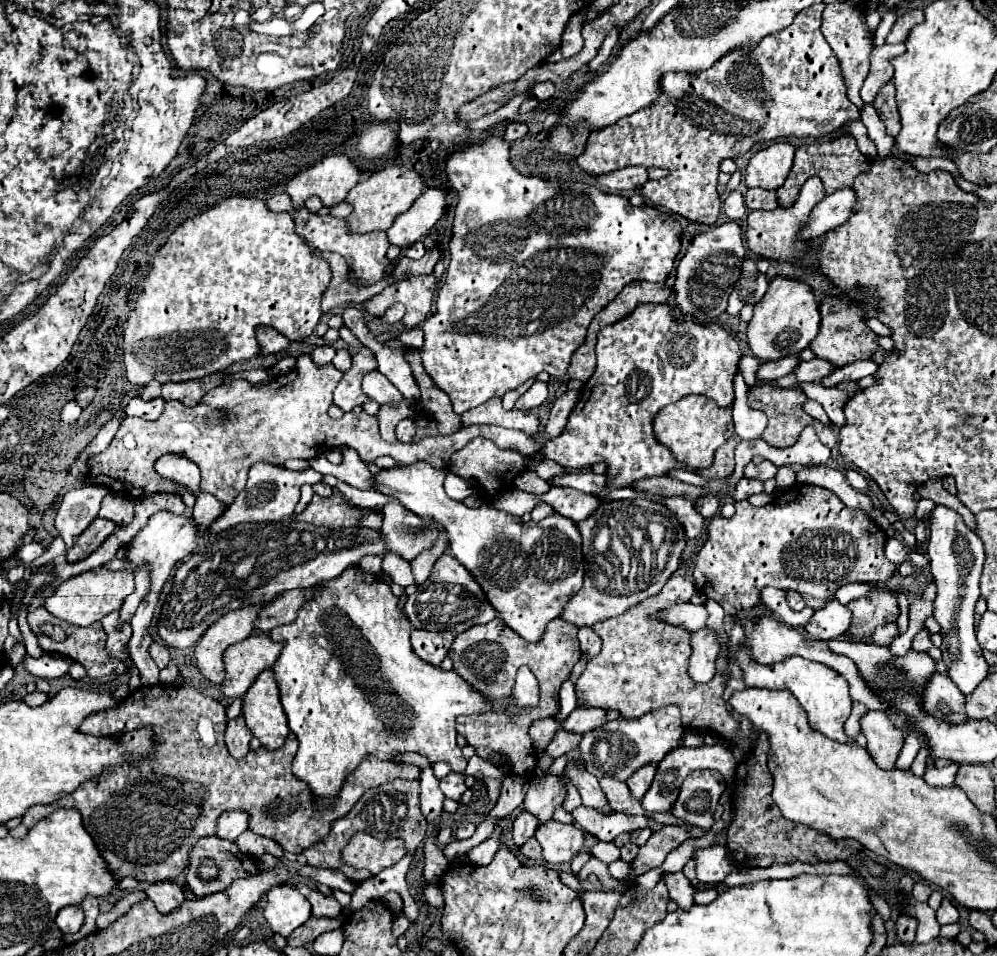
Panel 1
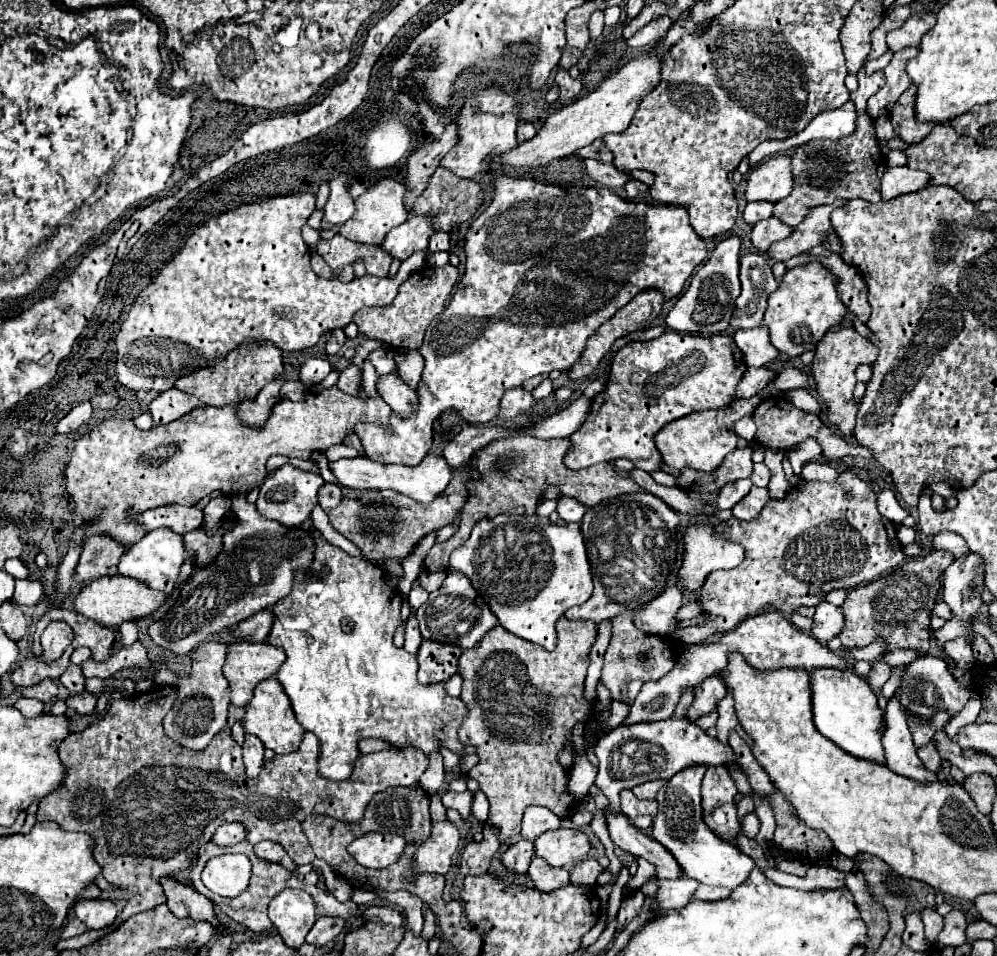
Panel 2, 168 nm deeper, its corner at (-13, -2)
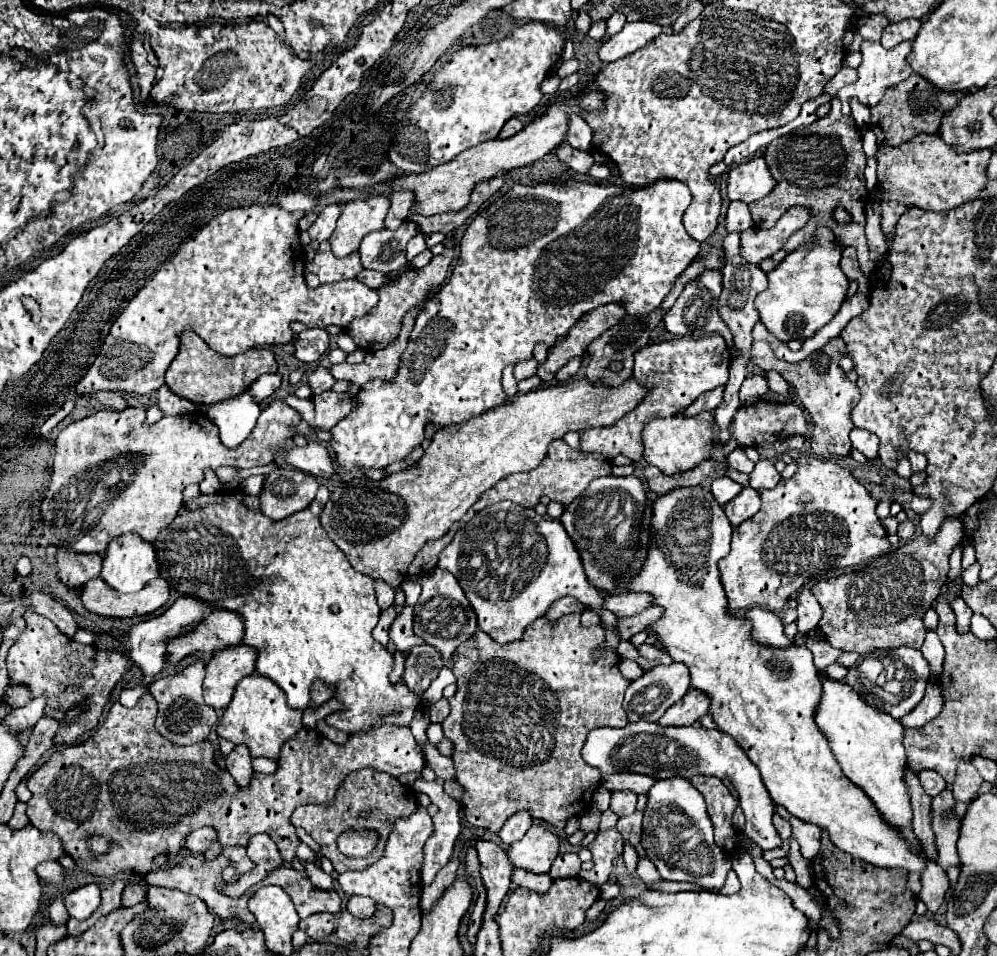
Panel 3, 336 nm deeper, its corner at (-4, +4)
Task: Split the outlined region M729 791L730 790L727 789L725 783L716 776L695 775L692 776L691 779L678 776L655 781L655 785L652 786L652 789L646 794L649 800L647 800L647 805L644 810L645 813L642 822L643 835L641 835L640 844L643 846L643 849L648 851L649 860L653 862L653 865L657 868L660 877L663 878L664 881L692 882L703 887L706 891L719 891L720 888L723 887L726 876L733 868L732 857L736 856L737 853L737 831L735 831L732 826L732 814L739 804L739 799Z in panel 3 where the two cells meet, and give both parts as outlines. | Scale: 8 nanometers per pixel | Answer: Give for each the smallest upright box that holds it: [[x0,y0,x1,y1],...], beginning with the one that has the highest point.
[[691,775,739,857],[640,776,733,891]]

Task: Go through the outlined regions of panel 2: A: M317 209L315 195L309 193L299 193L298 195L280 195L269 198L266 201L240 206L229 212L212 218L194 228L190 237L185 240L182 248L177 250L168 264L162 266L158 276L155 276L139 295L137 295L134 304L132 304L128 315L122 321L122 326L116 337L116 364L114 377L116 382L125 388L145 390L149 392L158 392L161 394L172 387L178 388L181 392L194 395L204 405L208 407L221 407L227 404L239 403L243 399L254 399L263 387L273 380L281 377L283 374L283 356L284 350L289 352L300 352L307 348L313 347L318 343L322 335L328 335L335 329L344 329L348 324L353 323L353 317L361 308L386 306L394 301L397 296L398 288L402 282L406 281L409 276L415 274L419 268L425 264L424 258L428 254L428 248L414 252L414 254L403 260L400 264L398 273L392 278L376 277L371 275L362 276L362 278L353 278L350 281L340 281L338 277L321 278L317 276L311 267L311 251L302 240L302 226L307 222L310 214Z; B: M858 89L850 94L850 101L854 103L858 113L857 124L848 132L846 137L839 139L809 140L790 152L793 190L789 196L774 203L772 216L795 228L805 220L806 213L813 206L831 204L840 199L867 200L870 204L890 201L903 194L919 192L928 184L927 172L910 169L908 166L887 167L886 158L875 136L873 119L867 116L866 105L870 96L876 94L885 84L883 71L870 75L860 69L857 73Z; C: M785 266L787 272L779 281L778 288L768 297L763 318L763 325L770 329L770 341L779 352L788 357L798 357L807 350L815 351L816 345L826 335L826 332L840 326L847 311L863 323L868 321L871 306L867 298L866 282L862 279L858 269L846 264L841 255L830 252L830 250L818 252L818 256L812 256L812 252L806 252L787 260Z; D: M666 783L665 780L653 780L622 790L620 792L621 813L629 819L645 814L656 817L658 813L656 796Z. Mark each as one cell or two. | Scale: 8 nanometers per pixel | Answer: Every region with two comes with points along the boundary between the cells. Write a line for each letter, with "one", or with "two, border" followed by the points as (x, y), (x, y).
A: two, border (282, 351), (268, 340), (247, 341), (219, 360), (182, 375), (175, 386)
B: two, border (887, 167), (880, 178), (881, 200)
C: two, border (787, 270), (808, 261), (819, 261), (837, 280), (837, 294), (847, 310)
D: two, border (631, 788), (631, 791), (642, 799), (655, 799)

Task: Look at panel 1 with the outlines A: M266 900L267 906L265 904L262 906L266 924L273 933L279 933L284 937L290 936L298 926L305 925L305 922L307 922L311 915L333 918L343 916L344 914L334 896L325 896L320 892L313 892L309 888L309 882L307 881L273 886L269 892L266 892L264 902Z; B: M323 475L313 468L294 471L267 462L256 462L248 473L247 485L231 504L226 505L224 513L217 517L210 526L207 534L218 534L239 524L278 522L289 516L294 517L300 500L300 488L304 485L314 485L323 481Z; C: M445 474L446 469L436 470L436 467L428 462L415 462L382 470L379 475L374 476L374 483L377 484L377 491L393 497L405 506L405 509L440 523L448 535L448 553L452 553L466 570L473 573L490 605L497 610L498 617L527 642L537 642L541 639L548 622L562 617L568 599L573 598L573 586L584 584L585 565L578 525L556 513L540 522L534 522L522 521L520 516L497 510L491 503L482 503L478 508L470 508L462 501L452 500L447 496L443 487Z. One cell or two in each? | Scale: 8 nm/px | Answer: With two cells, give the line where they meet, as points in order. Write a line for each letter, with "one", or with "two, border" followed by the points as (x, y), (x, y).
A: two, border (296, 884), (295, 886), (308, 901), (312, 914)
B: one
C: one

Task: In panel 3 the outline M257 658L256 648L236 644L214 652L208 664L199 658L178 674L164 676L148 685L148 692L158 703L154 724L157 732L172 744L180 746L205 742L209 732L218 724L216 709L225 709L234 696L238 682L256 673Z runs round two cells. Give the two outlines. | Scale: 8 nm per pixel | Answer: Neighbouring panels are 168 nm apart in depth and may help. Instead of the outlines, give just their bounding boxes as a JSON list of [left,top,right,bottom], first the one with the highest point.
[[203,643,257,709],[148,658,218,746]]

